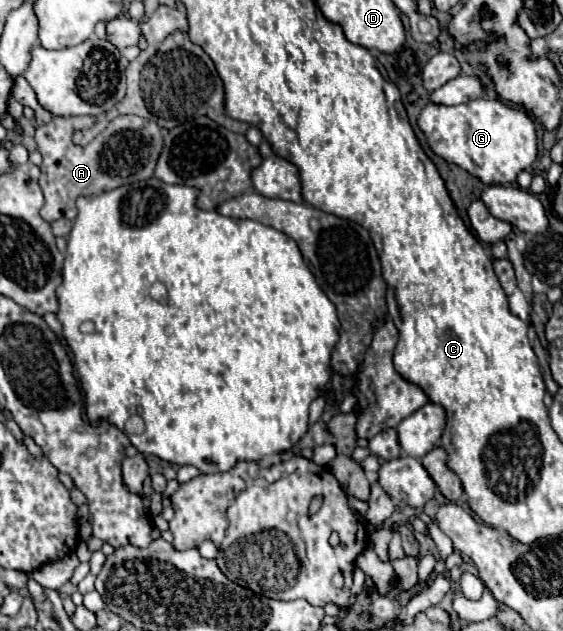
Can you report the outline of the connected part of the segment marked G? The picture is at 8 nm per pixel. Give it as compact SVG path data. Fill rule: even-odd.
M477 98L459 106L429 102L419 114L419 128L437 156L461 166L487 186L515 184L519 172L537 160L537 134L531 116L499 100Z

